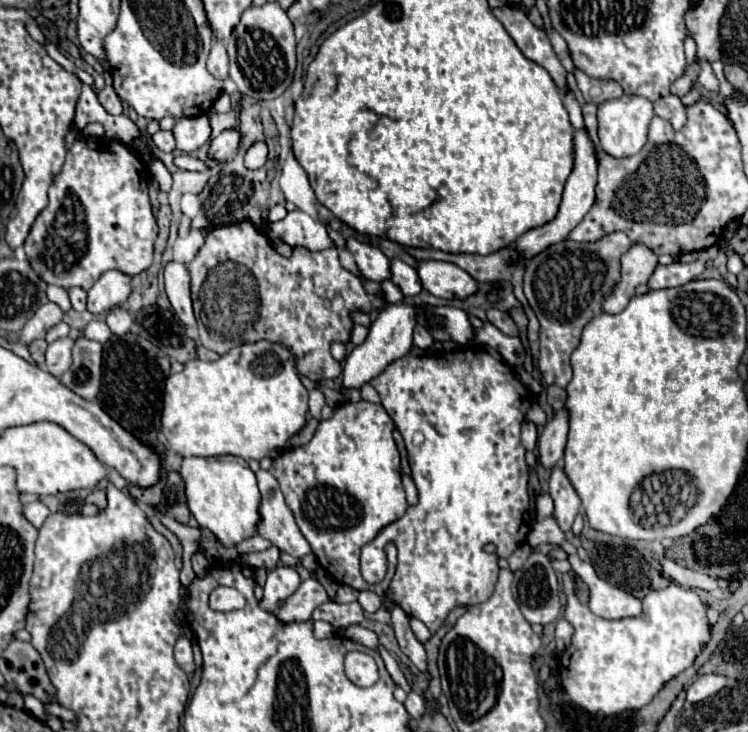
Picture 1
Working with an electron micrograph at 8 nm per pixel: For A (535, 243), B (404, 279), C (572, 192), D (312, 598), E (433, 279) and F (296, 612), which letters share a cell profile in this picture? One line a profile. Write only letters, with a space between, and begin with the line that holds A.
A C
B
D F
E

